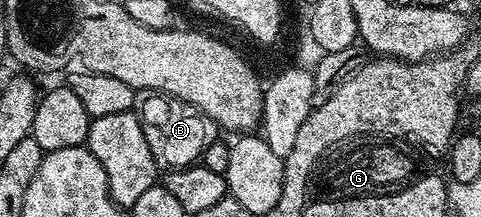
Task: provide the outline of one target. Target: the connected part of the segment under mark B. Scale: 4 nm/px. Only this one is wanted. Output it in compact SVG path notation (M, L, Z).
M162 92L146 93L138 101L137 115L141 130L145 130L145 142L149 142L149 150L153 150L155 163L163 170L190 168L217 139L217 125L214 120L197 110L197 106L165 96Z

